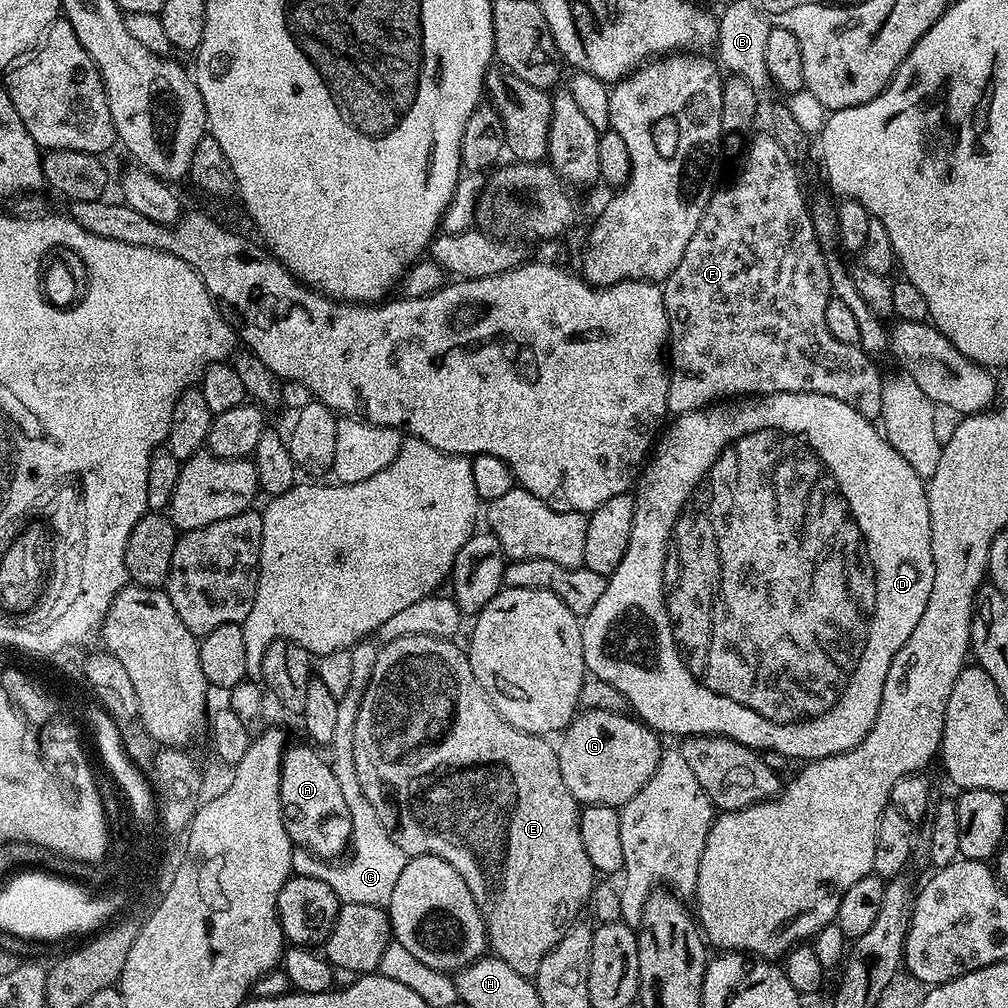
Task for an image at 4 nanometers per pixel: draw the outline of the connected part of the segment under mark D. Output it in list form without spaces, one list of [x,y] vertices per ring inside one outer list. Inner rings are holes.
[[[774,392],[770,396],[744,398],[739,402],[717,402],[707,408],[687,412],[684,416],[676,416],[673,421],[672,425],[669,423],[663,429],[662,435],[655,441],[654,451],[647,457],[638,477],[638,483],[635,485],[636,509],[634,530],[630,530],[630,546],[626,546],[626,554],[622,554],[622,562],[618,562],[618,570],[614,570],[612,575],[607,577],[608,585],[602,598],[598,598],[594,610],[590,610],[590,614],[583,617],[580,629],[585,669],[591,675],[602,678],[602,682],[610,682],[610,686],[617,688],[628,699],[628,708],[653,732],[663,734],[665,737],[666,735],[676,736],[675,738],[722,736],[725,740],[757,749],[761,753],[777,752],[791,759],[793,756],[794,759],[800,760],[799,762],[821,760],[858,746],[858,742],[866,738],[870,726],[874,726],[874,718],[878,718],[878,706],[882,706],[882,686],[886,682],[890,662],[894,662],[894,654],[902,650],[906,638],[910,638],[914,626],[918,626],[918,618],[922,618],[922,610],[926,610],[926,602],[930,602],[930,586],[934,586],[934,558],[930,550],[930,510],[925,481],[914,470],[914,466],[910,466],[910,462],[906,462],[906,458],[902,458],[902,454],[898,454],[894,446],[890,446],[883,431],[873,421],[858,414],[858,410],[846,406],[846,402],[838,402],[838,398],[830,398],[822,394]],[[788,436],[800,436],[801,442],[810,451],[816,452],[820,460],[788,460]]]

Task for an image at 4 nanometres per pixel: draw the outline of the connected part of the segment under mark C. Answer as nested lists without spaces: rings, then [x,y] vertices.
[[[364,639],[357,643],[350,650],[352,656],[352,671],[350,686],[346,693],[338,698],[337,726],[334,729],[334,738],[328,745],[328,751],[331,752],[329,764],[334,772],[334,778],[338,779],[338,786],[342,789],[342,794],[346,797],[346,804],[351,812],[351,832],[352,842],[350,853],[347,858],[335,861],[322,860],[311,855],[304,849],[295,849],[292,853],[292,870],[295,875],[318,878],[319,881],[326,882],[335,894],[341,900],[341,903],[356,905],[378,905],[383,907],[387,905],[390,895],[394,892],[395,883],[398,882],[399,875],[405,869],[405,862],[408,859],[400,846],[395,845],[394,840],[386,833],[386,828],[378,819],[378,814],[374,810],[372,803],[367,801],[366,794],[359,785],[358,774],[354,767],[354,725],[358,718],[358,710],[361,708],[362,698],[368,689],[370,678],[373,677],[374,665],[377,661],[379,645],[372,643],[371,639]]]

